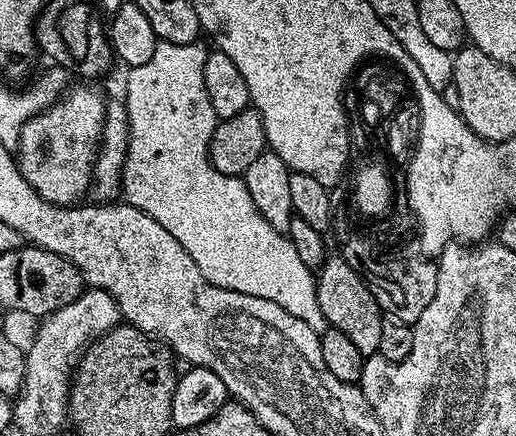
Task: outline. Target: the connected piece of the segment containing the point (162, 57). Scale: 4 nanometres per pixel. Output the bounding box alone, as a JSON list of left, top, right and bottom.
[121,41,327,334]

